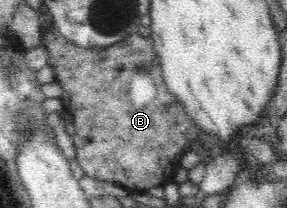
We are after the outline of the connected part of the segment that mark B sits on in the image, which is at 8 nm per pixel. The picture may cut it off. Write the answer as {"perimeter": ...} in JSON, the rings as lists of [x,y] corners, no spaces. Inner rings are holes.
{"perimeter":[[[48,19],[42,30],[41,41],[46,48],[48,65],[54,71],[55,80],[63,87],[60,99],[64,109],[72,116],[71,133],[76,147],[76,157],[84,175],[102,180],[110,187],[124,186],[128,191],[138,192],[172,182],[181,155],[195,146],[194,139],[200,129],[191,119],[188,119],[181,103],[168,91],[152,38],[140,36],[138,33],[128,35],[122,41],[105,49],[96,49],[98,51],[98,59],[96,59],[96,53],[92,53],[92,49],[90,51],[86,51],[86,48],[80,49],[80,46],[66,39]],[[80,91],[82,93],[94,91],[96,109],[90,109],[92,107],[90,97],[80,97],[80,101],[84,99],[82,105],[72,103],[75,94],[79,94]]]}

